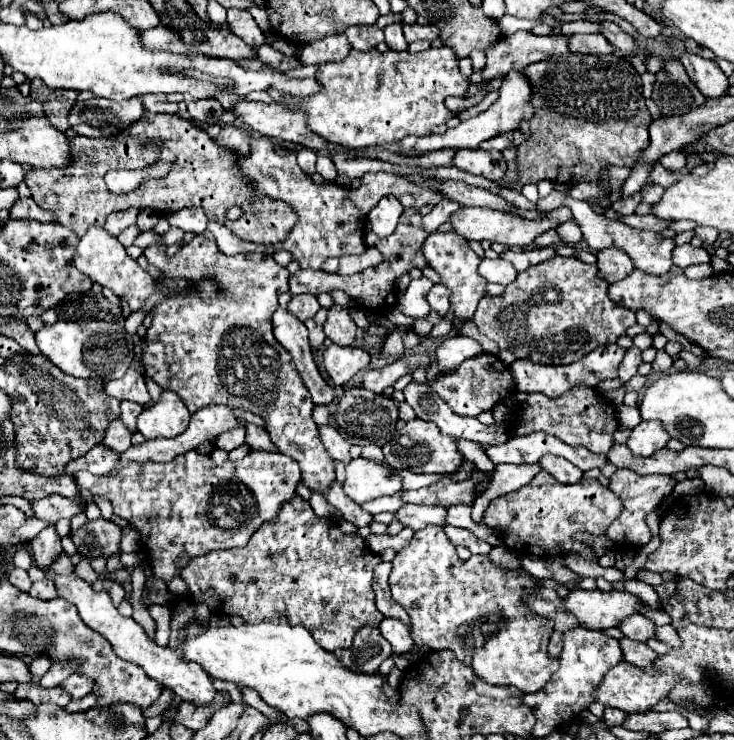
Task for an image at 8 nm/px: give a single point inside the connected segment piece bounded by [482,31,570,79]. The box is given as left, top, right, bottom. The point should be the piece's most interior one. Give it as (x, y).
(515, 52)

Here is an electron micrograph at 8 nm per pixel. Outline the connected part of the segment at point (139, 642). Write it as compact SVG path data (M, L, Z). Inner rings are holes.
M76 573L72 575L56 575L56 591L62 599L70 601L82 621L98 631L104 639L108 639L108 643L112 645L114 653L126 661L132 661L136 665L140 665L152 679L156 679L158 683L162 683L164 687L172 689L182 701L188 701L188 703L194 703L194 705L200 705L200 707L206 707L212 703L214 695L216 695L216 689L210 681L210 675L206 675L206 671L198 665L198 663L190 663L186 659L182 659L182 655L178 655L176 649L172 647L158 647L148 635L146 631L142 629L142 625L138 625L134 619L128 619L128 617L122 617L118 613L118 609L112 605L110 601L110 595L106 591L94 591L90 587L90 583L82 581L80 577L76 577Z

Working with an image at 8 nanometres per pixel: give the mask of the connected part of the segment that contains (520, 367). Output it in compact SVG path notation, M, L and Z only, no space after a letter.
M615 343L599 346L590 355L582 357L578 363L572 363L572 365L556 365L554 367L554 365L530 363L528 359L518 359L514 365L510 365L510 369L512 369L512 375L516 373L518 391L542 393L542 395L548 395L548 397L560 397L576 385L596 387L604 379L616 379L618 377L618 365L624 359L625 354L626 350Z

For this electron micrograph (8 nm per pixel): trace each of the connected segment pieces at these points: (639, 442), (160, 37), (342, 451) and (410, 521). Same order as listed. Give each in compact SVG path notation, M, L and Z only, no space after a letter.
M642 421L640 425L636 425L632 429L632 435L630 435L626 445L630 447L632 453L636 453L640 457L648 457L648 455L656 453L658 449L666 447L670 439L672 437L666 433L662 423L658 423L658 421Z
M154 27L144 33L140 33L142 43L148 49L160 49L160 51L172 51L172 53L186 53L186 43L178 39L176 31L170 31L170 27Z
M324 425L324 427L320 427L320 439L322 439L322 443L324 443L324 447L328 449L328 453L336 459L336 461L342 461L344 465L346 463L350 463L350 443L334 429L334 427L330 427L330 425Z
M404 505L400 511L396 511L396 519L402 521L406 527L418 531L426 525L444 525L446 521L446 509L438 505Z

